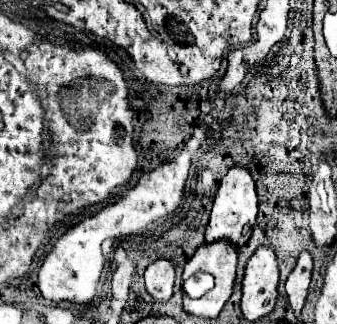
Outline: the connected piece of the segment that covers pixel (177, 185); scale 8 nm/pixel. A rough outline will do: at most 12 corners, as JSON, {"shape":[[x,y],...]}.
{"shape":[[191,155],[141,175],[115,205],[59,237],[37,287],[89,303],[103,241],[137,235],[183,199]]}

